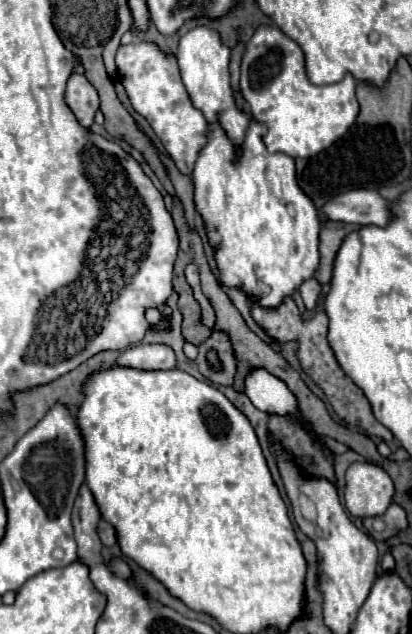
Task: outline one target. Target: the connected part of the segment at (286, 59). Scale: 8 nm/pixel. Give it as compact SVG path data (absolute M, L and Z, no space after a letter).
M259 26L249 40L245 54L241 58L241 94L245 102L249 104L251 116L255 122L263 124L267 132L263 134L265 148L269 152L281 152L291 158L309 158L319 154L321 150L329 148L335 140L339 140L349 126L355 122L359 114L359 104L355 98L355 80L351 74L347 74L341 82L329 84L329 86L315 86L307 80L305 74L305 60L303 52L289 36L285 36L277 26Z

